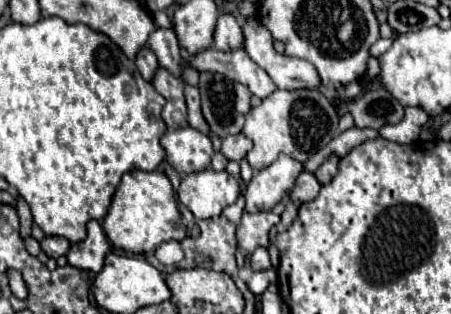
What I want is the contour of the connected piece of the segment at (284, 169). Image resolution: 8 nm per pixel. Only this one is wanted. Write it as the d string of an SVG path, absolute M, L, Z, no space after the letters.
M279 156L271 166L255 172L245 190L245 210L265 212L271 210L287 192L291 192L295 178L303 170L303 164L289 156Z

